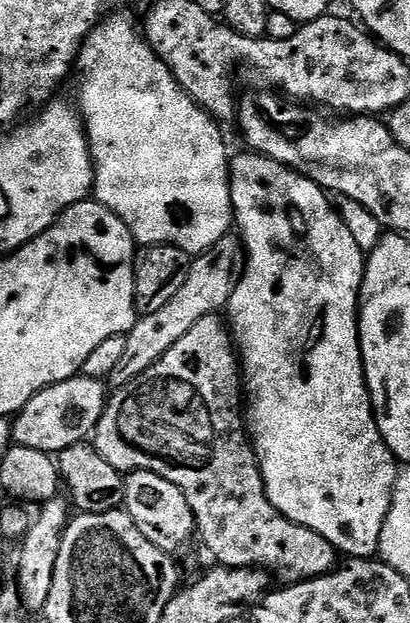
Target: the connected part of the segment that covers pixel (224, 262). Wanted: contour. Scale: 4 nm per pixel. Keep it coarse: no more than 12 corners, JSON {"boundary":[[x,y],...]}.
{"boundary":[[241,238],[193,256],[168,305],[125,335],[115,388],[132,382],[238,284]]}

